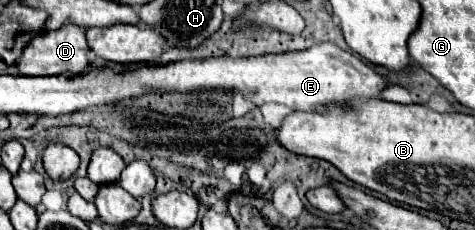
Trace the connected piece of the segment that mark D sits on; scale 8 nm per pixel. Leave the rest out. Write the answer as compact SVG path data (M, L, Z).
M68 24L62 26L60 30L54 32L44 32L40 34L22 54L20 62L18 62L18 70L24 76L50 76L50 74L62 74L62 72L84 72L84 68L88 68L92 62L86 56L90 46L86 40L86 30L84 26L76 26L76 24Z

